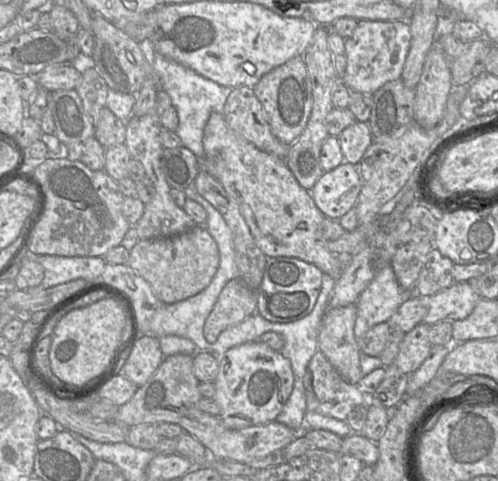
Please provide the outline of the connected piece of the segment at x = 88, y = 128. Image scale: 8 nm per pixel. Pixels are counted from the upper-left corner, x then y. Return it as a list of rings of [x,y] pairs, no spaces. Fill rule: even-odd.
[[[75,89],[49,92],[48,104],[52,110],[55,132],[60,143],[77,144],[94,136],[95,128]]]

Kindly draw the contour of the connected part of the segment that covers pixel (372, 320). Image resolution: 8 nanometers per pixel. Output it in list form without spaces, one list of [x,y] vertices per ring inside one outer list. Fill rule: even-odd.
[[[391,265],[384,267],[356,301],[354,335],[359,340],[376,324],[387,322],[414,292],[403,289]]]

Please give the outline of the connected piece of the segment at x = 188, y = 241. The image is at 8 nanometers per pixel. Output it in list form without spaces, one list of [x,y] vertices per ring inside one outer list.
[[[196,225],[175,236],[139,240],[130,251],[128,265],[150,284],[161,302],[172,304],[198,294],[210,284],[219,266],[219,250],[205,225]]]

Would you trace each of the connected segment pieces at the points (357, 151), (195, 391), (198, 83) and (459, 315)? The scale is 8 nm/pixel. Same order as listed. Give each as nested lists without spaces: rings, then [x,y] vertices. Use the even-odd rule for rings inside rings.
[[[356,121],[345,128],[338,136],[344,160],[358,165],[373,137],[367,122]]]
[[[179,353],[164,357],[153,376],[145,384],[138,387],[128,402],[119,406],[114,420],[127,426],[161,422],[179,424],[187,433],[194,436],[206,447],[211,457],[235,461],[264,458],[287,446],[295,439],[295,431],[276,420],[243,429],[226,427],[218,416],[200,409],[199,400],[202,396],[199,391],[199,384],[200,381],[193,371],[193,356]]]
[[[156,51],[153,56],[152,67],[157,75],[158,90],[163,89],[169,95],[171,104],[177,111],[178,127],[175,131],[176,134],[181,139],[182,145],[192,151],[201,161],[204,156],[202,139],[205,125],[213,112],[223,112],[227,97],[234,88],[219,85]]]
[[[469,281],[454,282],[449,287],[427,298],[425,324],[432,325],[440,320],[459,320],[466,318],[481,298]]]

